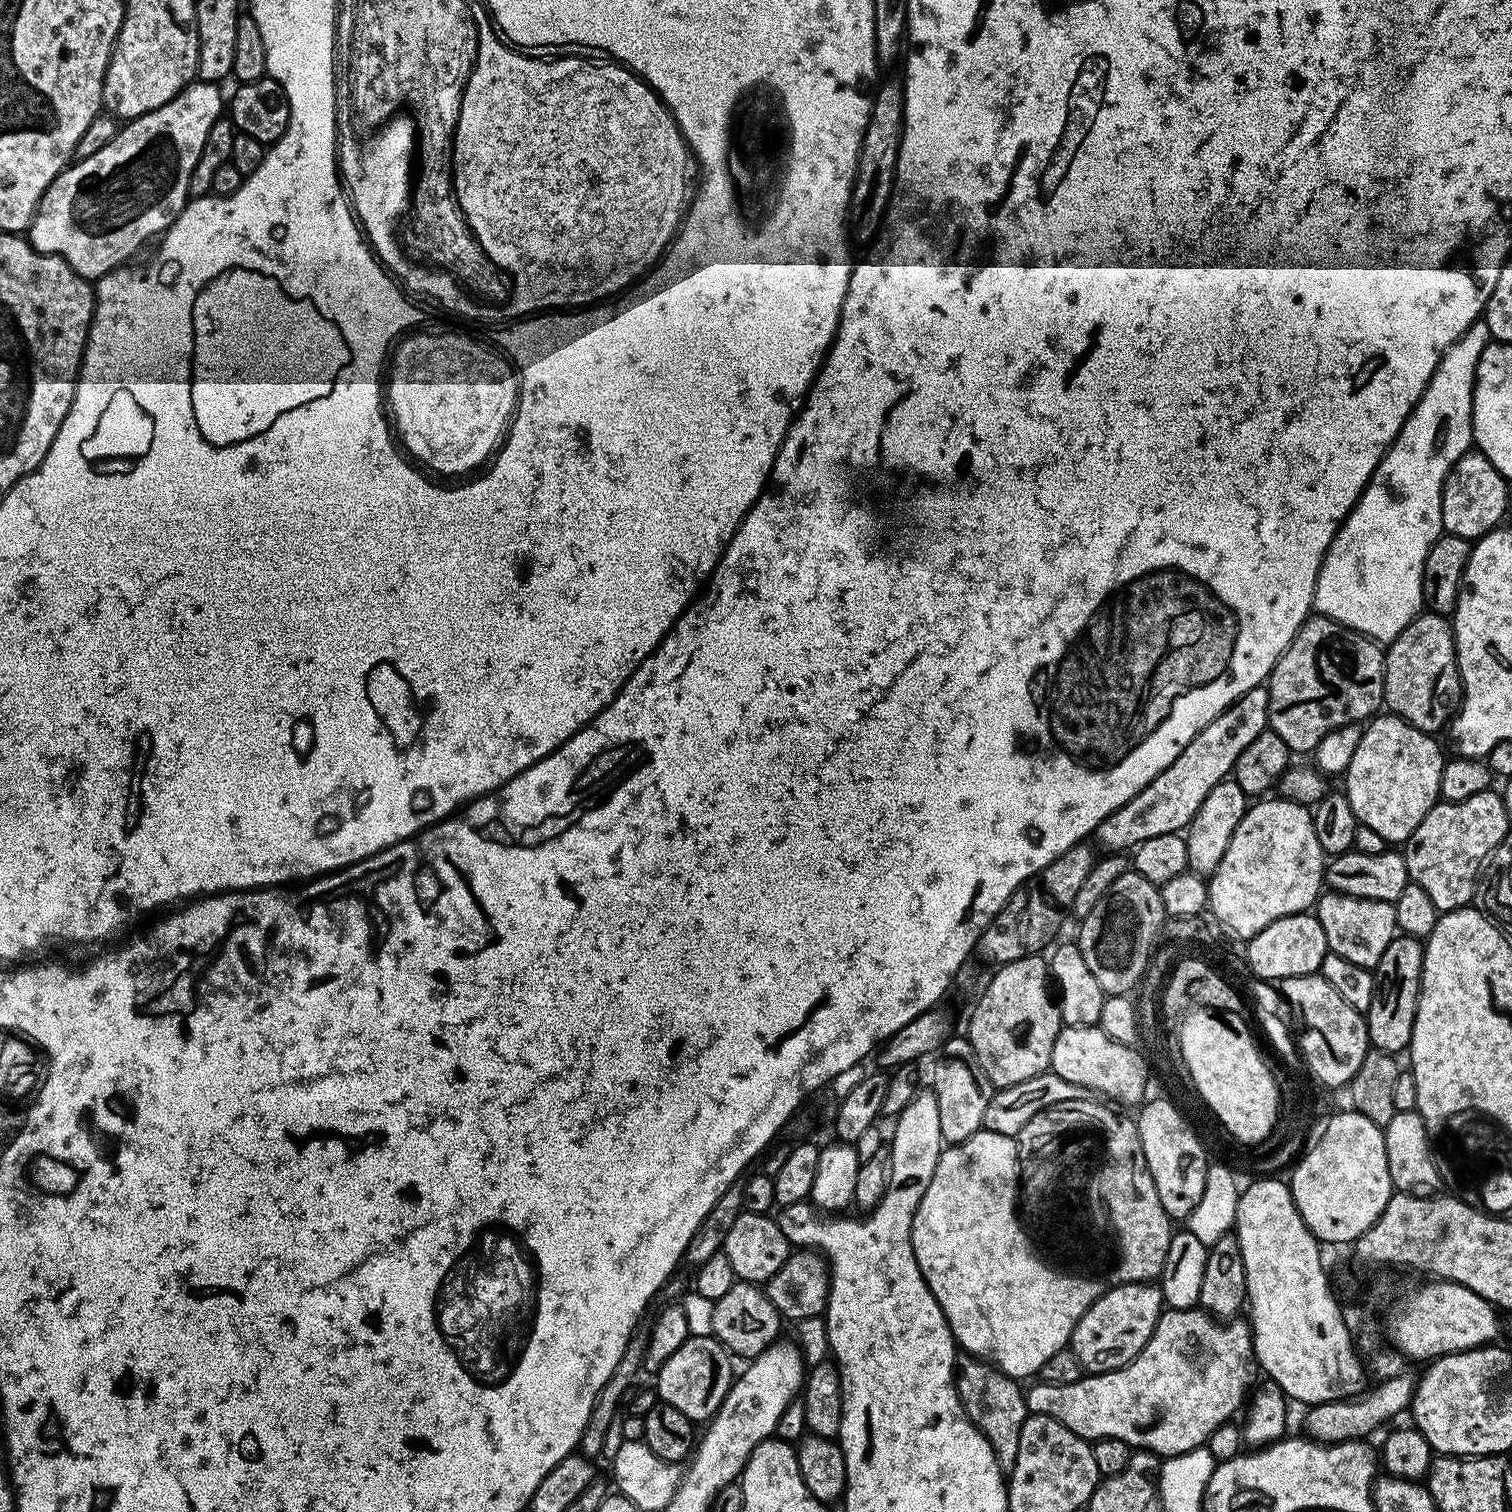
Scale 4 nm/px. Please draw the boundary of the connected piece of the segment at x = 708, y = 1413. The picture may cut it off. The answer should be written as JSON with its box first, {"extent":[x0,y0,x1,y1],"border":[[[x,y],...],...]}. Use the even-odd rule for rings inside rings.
{"extent":[654,1335,734,1422],"border":[[[689,1335],[688,1340],[682,1342],[682,1346],[678,1346],[678,1350],[674,1350],[674,1354],[670,1354],[670,1358],[666,1358],[666,1362],[662,1362],[660,1371],[655,1373],[654,1387],[657,1397],[663,1403],[674,1406],[674,1410],[686,1414],[686,1418],[690,1418],[693,1422],[700,1422],[700,1420],[704,1420],[703,1422],[711,1421],[712,1417],[720,1411],[726,1394],[732,1388],[734,1379],[732,1363],[734,1363],[734,1360],[728,1349],[715,1336]]]}

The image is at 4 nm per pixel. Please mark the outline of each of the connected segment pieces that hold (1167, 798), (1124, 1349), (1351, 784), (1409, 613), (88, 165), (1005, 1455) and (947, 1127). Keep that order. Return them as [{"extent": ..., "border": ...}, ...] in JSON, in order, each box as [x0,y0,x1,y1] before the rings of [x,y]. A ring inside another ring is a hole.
[{"extent":[1095,686,1268,854],"border":[[[1264,686],[1252,688],[1235,704],[1227,708],[1222,715],[1214,718],[1214,722],[1210,722],[1210,726],[1203,728],[1186,746],[1186,750],[1182,750],[1182,754],[1178,754],[1178,758],[1174,758],[1174,762],[1170,766],[1166,766],[1166,770],[1162,770],[1162,774],[1158,774],[1158,778],[1151,780],[1142,791],[1134,794],[1134,798],[1130,798],[1130,802],[1126,802],[1121,808],[1114,810],[1114,814],[1110,814],[1103,820],[1096,827],[1095,843],[1101,849],[1104,847],[1105,853],[1124,854],[1129,850],[1134,850],[1142,842],[1146,842],[1146,838],[1158,838],[1158,834],[1170,834],[1171,832],[1183,833],[1198,814],[1202,802],[1206,802],[1206,794],[1210,794],[1210,790],[1214,790],[1214,786],[1229,779],[1232,768],[1238,762],[1238,754],[1242,754],[1242,750],[1246,750],[1246,746],[1250,746],[1250,742],[1254,742],[1254,738],[1258,738],[1258,734],[1262,734],[1267,728],[1268,689]]]},{"extent":[1070,1283,1165,1374],"border":[[[1155,1283],[1146,1284],[1116,1284],[1112,1289],[1101,1291],[1100,1296],[1082,1314],[1078,1326],[1074,1326],[1070,1347],[1072,1353],[1078,1358],[1085,1373],[1099,1374],[1113,1372],[1115,1368],[1124,1368],[1146,1346],[1150,1334],[1154,1334],[1154,1326],[1158,1322],[1161,1312],[1165,1311],[1164,1295]]]},{"extent":[1342,714,1446,845],"border":[[[1377,714],[1363,725],[1358,750],[1354,750],[1354,758],[1350,758],[1350,766],[1342,777],[1342,791],[1357,821],[1363,827],[1382,834],[1389,845],[1403,845],[1410,834],[1414,834],[1418,822],[1422,822],[1422,818],[1426,818],[1426,814],[1438,802],[1446,756],[1440,753],[1440,744],[1436,739],[1435,735],[1410,726],[1410,722],[1395,714]]]},{"extent":[1312,318,1491,642],"border":[[[1481,318],[1475,320],[1466,334],[1450,345],[1446,354],[1442,354],[1422,398],[1414,405],[1396,441],[1388,447],[1379,466],[1368,479],[1359,502],[1352,507],[1352,513],[1344,519],[1326,550],[1312,599],[1313,609],[1319,615],[1377,642],[1390,642],[1398,638],[1398,634],[1402,634],[1402,630],[1406,630],[1406,626],[1421,615],[1426,554],[1430,554],[1430,546],[1434,546],[1436,539],[1444,532],[1442,490],[1454,462],[1458,462],[1458,458],[1462,458],[1474,444],[1472,391],[1476,385],[1478,358],[1482,358],[1482,350],[1486,350],[1491,340],[1490,330]]]},{"extent":[26,82,226,282],"border":[[[216,82],[186,84],[169,104],[127,121],[113,140],[98,150],[98,154],[90,154],[90,158],[69,164],[54,182],[50,182],[46,194],[40,199],[26,239],[47,256],[61,256],[89,282],[99,280],[115,268],[125,267],[131,261],[128,259],[147,240],[155,241],[168,231],[188,203],[190,174],[194,174],[194,166],[198,166],[202,146],[206,146],[206,134],[210,134],[210,126],[221,120],[226,112],[226,96],[220,93],[220,88]]]},{"extent":[956,1354,1030,1470],"border":[[[967,1354],[956,1358],[956,1392],[960,1396],[962,1406],[974,1422],[974,1426],[990,1442],[990,1450],[994,1450],[994,1458],[998,1466],[1010,1470],[1014,1466],[1014,1458],[1018,1458],[1018,1441],[1022,1435],[1022,1422],[1030,1414],[1025,1389],[1019,1388],[1013,1377],[1000,1371],[994,1364]]]},{"extent":[930,1035,994,1146],"border":[[[963,1035],[955,1036],[944,1041],[944,1057],[933,1066],[930,1084],[930,1091],[936,1095],[938,1102],[938,1123],[942,1130],[942,1141],[948,1146],[966,1142],[966,1138],[984,1128],[986,1106],[990,1106],[994,1091],[994,1085],[990,1078],[986,1078],[974,1054],[972,1043]]]}]

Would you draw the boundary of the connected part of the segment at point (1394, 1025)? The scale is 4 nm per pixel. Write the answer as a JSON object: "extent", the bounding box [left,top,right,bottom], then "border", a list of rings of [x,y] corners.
{"extent":[1366,934,1424,1054],"border":[[[1397,934],[1386,946],[1382,958],[1376,963],[1376,993],[1366,1014],[1369,1045],[1383,1052],[1400,1054],[1412,1041],[1416,1007],[1420,997],[1420,979],[1424,965],[1424,944],[1415,936]]]}

